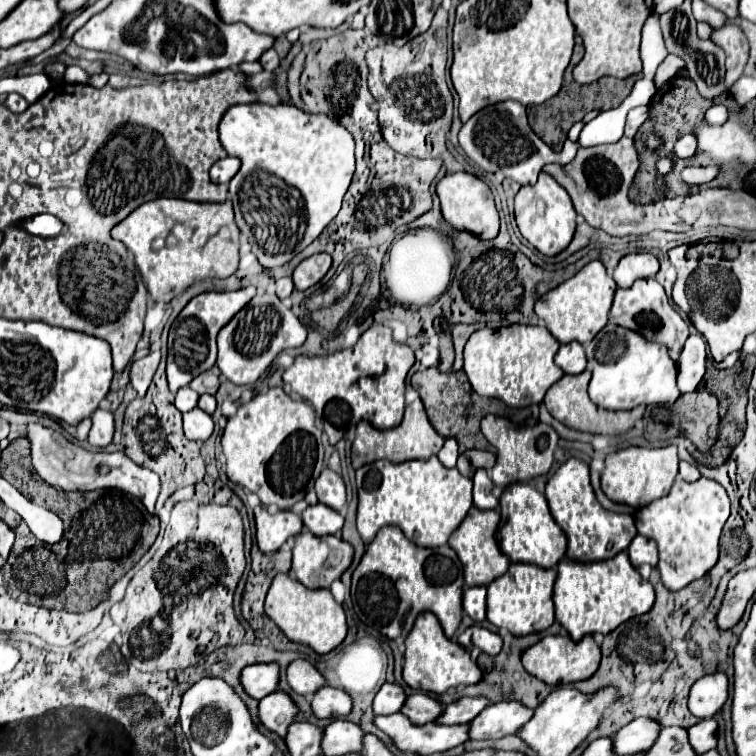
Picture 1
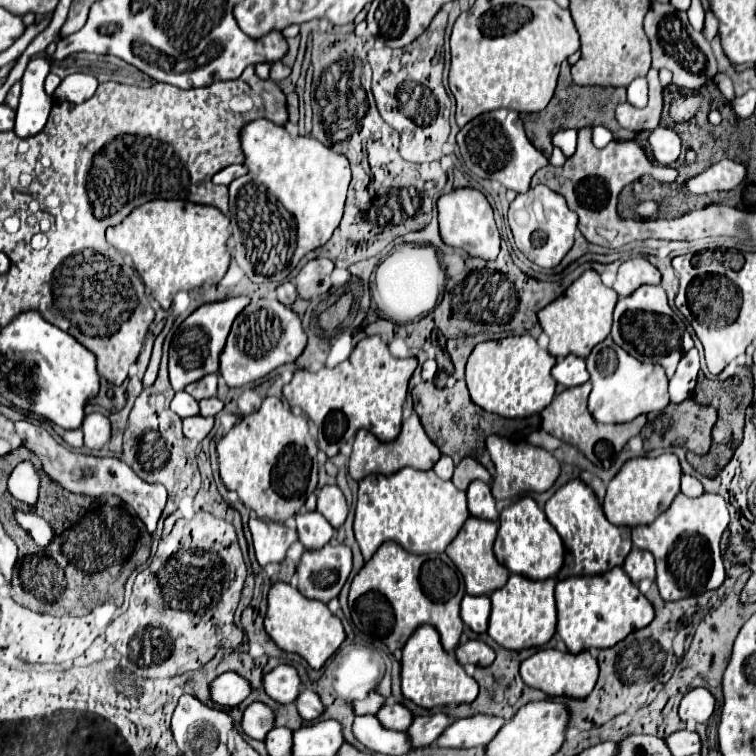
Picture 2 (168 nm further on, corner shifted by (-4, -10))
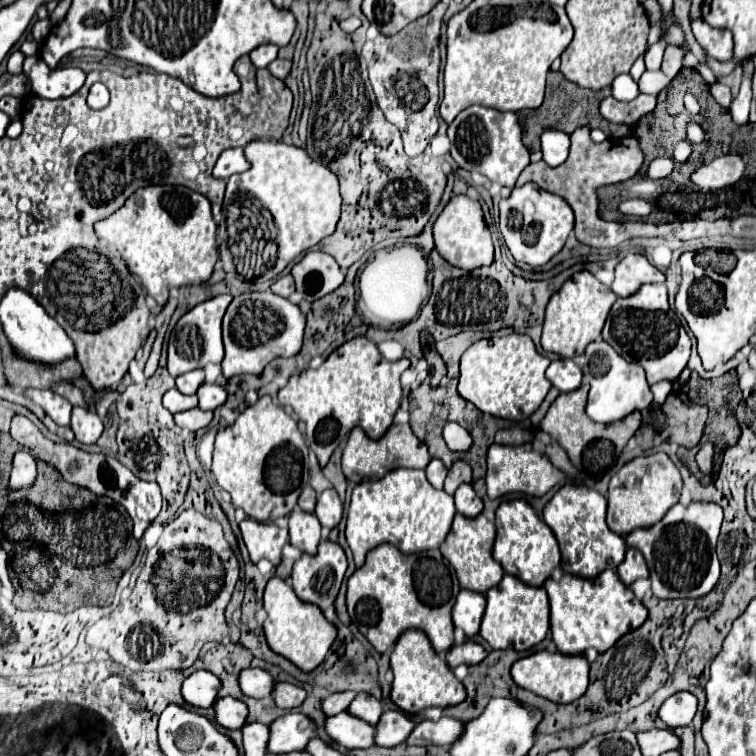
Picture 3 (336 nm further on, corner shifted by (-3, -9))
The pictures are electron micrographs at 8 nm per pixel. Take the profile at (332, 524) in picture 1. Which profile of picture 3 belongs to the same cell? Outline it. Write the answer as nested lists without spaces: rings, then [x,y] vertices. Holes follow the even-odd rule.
[[[296,508],[288,516],[288,534],[292,546],[300,548],[306,554],[314,554],[320,542],[320,522],[314,514]]]

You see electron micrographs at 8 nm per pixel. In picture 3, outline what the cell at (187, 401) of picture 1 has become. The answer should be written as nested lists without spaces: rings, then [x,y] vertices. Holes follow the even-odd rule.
[[[170,388],[164,396],[162,396],[162,406],[166,408],[166,410],[170,410],[172,414],[176,414],[176,412],[180,412],[180,410],[188,410],[188,408],[194,408],[194,406],[198,406],[198,398],[196,398],[196,394],[182,394],[182,392],[178,392],[176,388]]]

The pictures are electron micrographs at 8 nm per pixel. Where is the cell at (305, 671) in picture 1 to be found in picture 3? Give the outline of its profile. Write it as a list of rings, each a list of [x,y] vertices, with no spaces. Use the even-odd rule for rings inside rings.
[[[246,668],[238,674],[238,684],[244,696],[250,698],[264,698],[270,696],[272,688],[274,688],[274,680],[268,672],[264,672],[262,668]]]

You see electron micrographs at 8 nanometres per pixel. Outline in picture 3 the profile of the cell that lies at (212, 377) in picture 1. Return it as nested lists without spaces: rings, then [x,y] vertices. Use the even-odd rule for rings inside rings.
[[[192,370],[192,372],[186,372],[186,374],[180,374],[176,378],[176,388],[182,392],[182,394],[196,394],[198,386],[204,382],[204,370]]]

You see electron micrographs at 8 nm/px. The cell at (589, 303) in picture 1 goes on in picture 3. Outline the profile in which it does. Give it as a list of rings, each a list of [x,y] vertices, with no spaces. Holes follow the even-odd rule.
[[[588,270],[574,274],[570,280],[562,284],[562,288],[556,294],[552,294],[546,306],[546,322],[540,340],[542,348],[546,352],[554,352],[564,358],[574,358],[578,354],[584,354],[586,346],[600,336],[614,300],[616,294],[608,286],[598,282]]]

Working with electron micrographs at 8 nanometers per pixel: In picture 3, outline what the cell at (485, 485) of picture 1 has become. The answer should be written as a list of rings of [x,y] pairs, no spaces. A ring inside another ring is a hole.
[[[470,484],[458,486],[458,490],[454,492],[454,502],[456,502],[456,510],[464,516],[478,516],[484,508],[480,496],[472,490]]]

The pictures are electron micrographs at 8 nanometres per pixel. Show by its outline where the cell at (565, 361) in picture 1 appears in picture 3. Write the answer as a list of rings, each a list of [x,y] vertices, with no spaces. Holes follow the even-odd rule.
[[[560,358],[548,366],[546,378],[560,392],[572,392],[582,384],[582,370],[570,358]]]

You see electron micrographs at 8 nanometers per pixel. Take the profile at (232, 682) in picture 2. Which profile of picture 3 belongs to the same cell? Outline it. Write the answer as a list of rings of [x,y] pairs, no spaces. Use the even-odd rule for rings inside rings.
[[[196,670],[192,672],[184,682],[182,682],[182,698],[186,704],[196,706],[196,708],[210,708],[218,696],[220,680],[206,672],[206,670]]]

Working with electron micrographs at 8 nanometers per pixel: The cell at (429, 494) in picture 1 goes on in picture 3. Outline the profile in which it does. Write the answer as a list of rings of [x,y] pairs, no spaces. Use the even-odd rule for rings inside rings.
[[[396,468],[380,480],[364,480],[354,486],[346,516],[346,542],[352,550],[356,568],[364,564],[366,554],[388,542],[404,554],[434,550],[444,542],[456,514],[454,498],[436,490],[426,480],[424,470]]]

